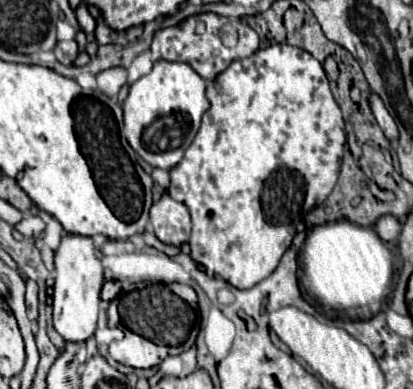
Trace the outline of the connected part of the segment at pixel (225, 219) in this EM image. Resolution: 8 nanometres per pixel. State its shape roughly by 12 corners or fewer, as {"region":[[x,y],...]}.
{"region":[[269,45],[207,85],[167,193],[191,257],[275,271],[339,177],[321,63]]}

